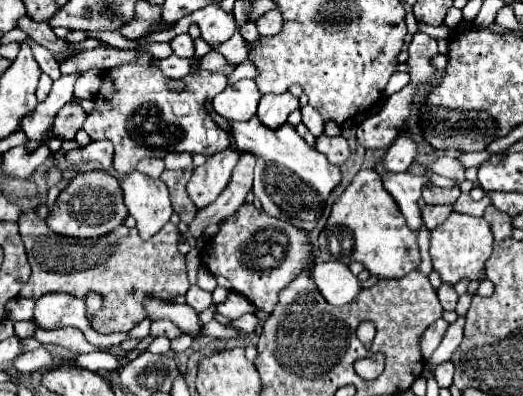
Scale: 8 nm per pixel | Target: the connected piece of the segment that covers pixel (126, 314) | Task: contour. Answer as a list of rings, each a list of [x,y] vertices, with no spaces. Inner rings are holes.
[[[25,211],[19,217],[19,233],[23,237],[33,269],[33,275],[23,285],[19,297],[39,299],[41,295],[51,291],[65,291],[69,295],[85,297],[87,291],[97,291],[105,297],[103,309],[93,315],[91,323],[97,333],[127,333],[129,329],[133,329],[135,323],[145,319],[143,299],[147,293],[155,293],[163,299],[173,299],[175,295],[185,295],[185,291],[189,289],[185,257],[177,251],[179,229],[171,222],[149,241],[141,239],[139,231],[127,225],[119,225],[115,231],[99,239],[81,241],[53,233],[45,223],[39,221],[35,213]],[[45,251],[53,251],[53,261]],[[43,263],[55,263],[55,271],[51,271],[51,267],[43,267]]]

